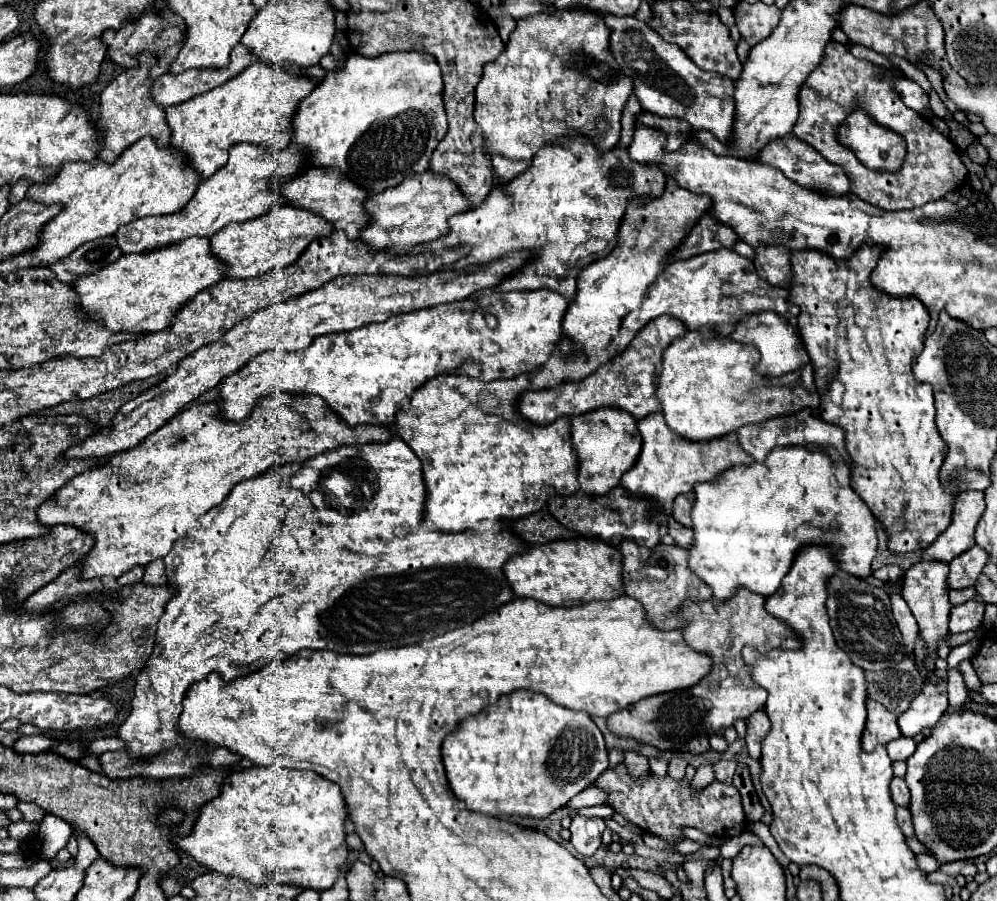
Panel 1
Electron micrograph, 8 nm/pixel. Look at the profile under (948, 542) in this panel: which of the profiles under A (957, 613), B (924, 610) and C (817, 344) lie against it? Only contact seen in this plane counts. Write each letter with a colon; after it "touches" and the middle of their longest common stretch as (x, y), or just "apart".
A: apart
B: touches (935, 561)
C: touches (947, 525)

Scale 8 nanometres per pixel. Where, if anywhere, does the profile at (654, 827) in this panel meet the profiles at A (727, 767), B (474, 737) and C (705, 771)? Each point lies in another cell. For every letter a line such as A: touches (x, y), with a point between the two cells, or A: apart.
A: touches (723, 782)
B: touches (600, 774)
C: touches (699, 789)

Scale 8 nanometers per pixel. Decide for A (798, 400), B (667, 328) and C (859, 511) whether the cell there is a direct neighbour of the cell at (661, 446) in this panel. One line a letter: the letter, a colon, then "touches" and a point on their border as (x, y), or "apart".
A: touches (686, 438)
B: touches (648, 414)
C: touches (723, 473)

